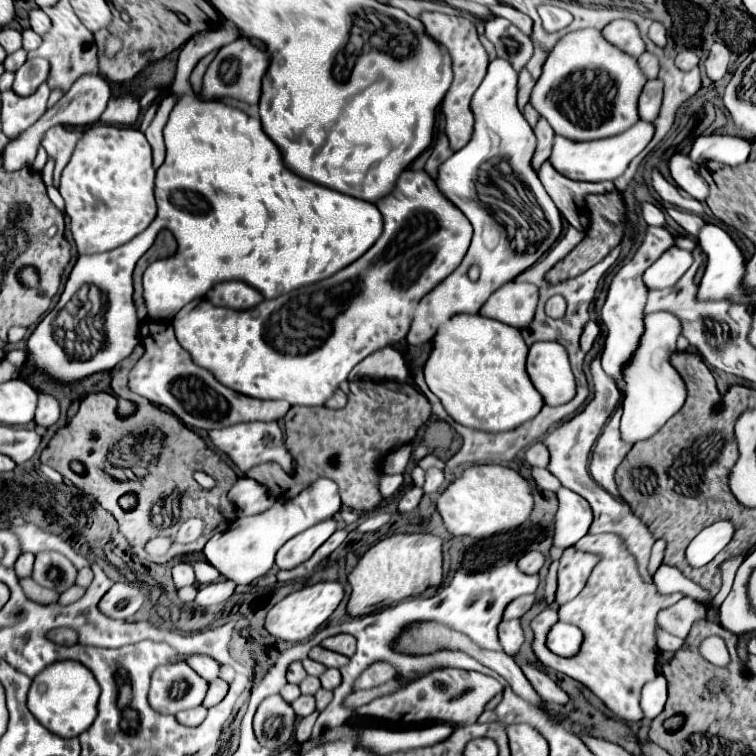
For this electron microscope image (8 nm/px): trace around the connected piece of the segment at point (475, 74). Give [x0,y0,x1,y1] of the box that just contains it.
[419,13,489,151]

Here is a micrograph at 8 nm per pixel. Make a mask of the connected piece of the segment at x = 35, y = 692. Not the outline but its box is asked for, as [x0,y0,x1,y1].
[27,661,99,737]

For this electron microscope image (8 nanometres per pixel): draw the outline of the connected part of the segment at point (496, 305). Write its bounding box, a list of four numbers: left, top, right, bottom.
[479,283,539,329]

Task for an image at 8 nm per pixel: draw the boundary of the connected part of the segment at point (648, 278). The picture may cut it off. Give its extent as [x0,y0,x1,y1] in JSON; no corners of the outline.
[643,247,693,289]

